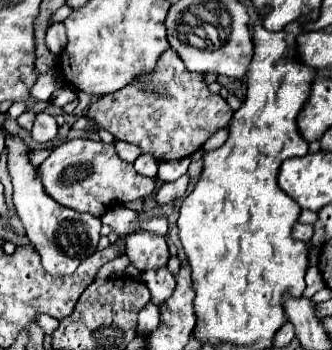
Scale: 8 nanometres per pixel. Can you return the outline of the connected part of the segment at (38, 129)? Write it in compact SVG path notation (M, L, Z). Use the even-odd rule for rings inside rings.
M38 113L36 115L36 123L32 127L32 139L38 141L38 143L46 143L46 141L52 141L58 133L58 125L56 125L56 119L48 113Z

